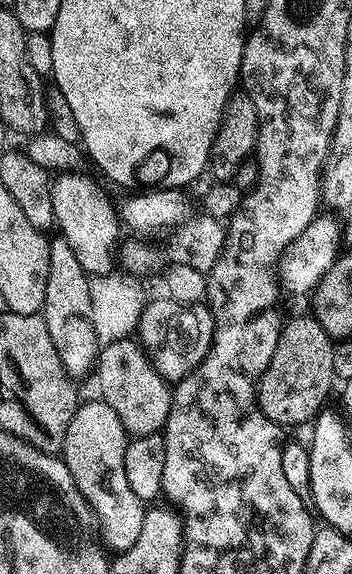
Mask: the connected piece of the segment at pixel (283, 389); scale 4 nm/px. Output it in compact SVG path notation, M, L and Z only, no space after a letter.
M312 315L306 317L294 317L282 326L282 333L276 343L276 351L272 351L272 363L264 371L264 375L258 380L258 406L272 419L272 423L289 427L289 425L302 425L313 422L319 413L323 412L326 400L330 397L330 388L336 384L333 373L333 357L335 342L320 327L320 323Z

